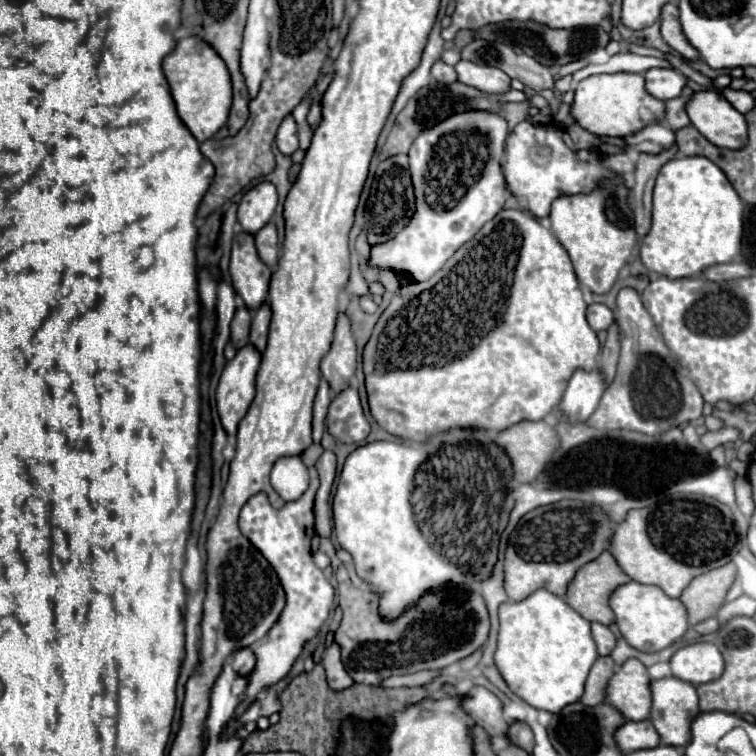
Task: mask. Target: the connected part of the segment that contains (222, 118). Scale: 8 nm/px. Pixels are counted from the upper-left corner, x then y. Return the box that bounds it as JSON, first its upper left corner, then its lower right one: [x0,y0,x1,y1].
[163,36,233,142]

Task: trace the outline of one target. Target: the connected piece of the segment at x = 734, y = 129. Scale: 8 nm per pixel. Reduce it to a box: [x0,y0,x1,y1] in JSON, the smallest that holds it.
[687,92,747,150]

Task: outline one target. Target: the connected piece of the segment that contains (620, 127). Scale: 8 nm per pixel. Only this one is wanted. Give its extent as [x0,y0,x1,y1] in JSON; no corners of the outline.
[571,74,665,136]

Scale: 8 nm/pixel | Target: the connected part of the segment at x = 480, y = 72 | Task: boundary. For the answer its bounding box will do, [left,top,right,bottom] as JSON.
[455,60,511,94]

